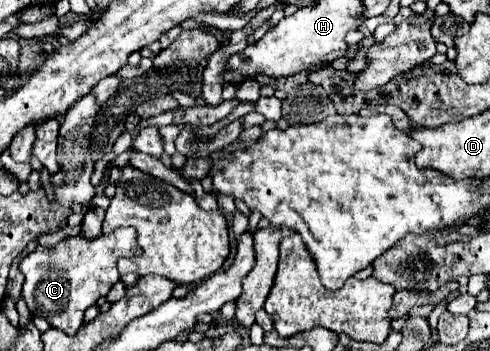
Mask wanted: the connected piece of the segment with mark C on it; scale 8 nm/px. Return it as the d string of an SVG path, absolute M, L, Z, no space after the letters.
M119 228L113 234L101 234L93 240L75 236L51 248L37 246L21 262L21 272L25 274L25 302L29 308L37 308L35 314L43 316L53 328L75 334L83 324L83 312L101 296L107 296L111 286L119 280L117 260L133 258L137 254L141 254L141 248L135 240L133 228Z

